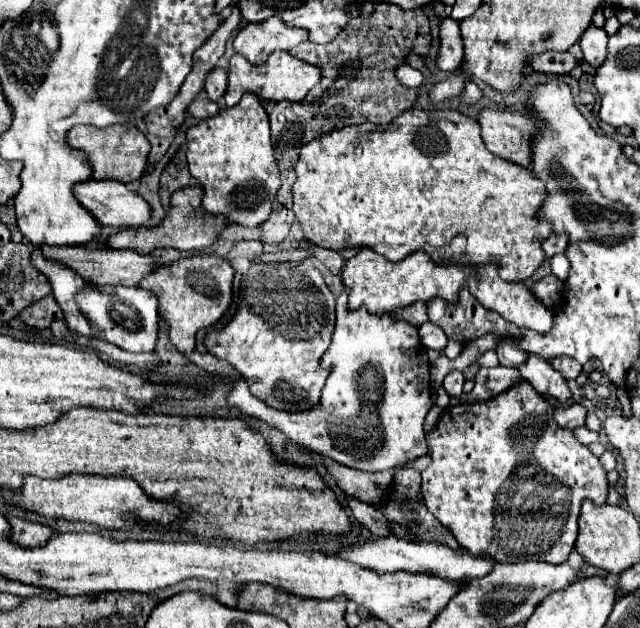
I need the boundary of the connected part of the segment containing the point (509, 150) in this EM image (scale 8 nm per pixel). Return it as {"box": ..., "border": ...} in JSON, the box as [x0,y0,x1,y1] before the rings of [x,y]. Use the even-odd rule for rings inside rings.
{"box":[477,109,537,167],"border":[[[481,109],[477,123],[481,125],[483,143],[493,155],[529,167],[531,135],[537,125],[535,119],[511,111]]]}

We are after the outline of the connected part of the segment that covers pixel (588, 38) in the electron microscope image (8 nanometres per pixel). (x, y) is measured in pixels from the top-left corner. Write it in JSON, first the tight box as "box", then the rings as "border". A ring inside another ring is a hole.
{"box":[579,27,607,67],"border":[[[589,27],[583,37],[579,39],[579,45],[583,49],[585,61],[591,67],[601,67],[603,59],[607,59],[607,33],[597,27]]]}

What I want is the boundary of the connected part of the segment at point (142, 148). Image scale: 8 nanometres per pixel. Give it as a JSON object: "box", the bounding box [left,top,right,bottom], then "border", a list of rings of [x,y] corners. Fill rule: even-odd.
{"box":[67,125,151,183],"border":[[[77,125],[69,131],[67,141],[73,149],[81,149],[87,153],[93,167],[93,179],[117,179],[123,183],[141,179],[141,175],[145,173],[147,155],[151,151],[147,137],[135,125],[111,125],[107,129]]]}

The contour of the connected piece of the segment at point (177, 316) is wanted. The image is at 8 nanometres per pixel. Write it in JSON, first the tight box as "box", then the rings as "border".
{"box":[139,255,233,353],"border":[[[215,255],[189,257],[177,263],[161,265],[147,275],[139,287],[149,289],[159,299],[159,309],[169,325],[169,339],[181,353],[195,351],[195,335],[199,329],[215,325],[231,307],[233,297],[233,267],[227,259]]]}

